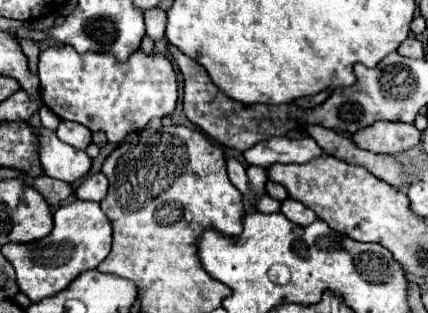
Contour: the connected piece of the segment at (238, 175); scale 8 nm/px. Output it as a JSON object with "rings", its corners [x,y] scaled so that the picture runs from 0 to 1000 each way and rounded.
{"rings":[[[533,505],[533,511],[528,511],[528,537],[533,537],[533,562],[537,562],[542,588],[547,588],[565,620],[579,620],[575,537],[570,537],[551,505]]]}

